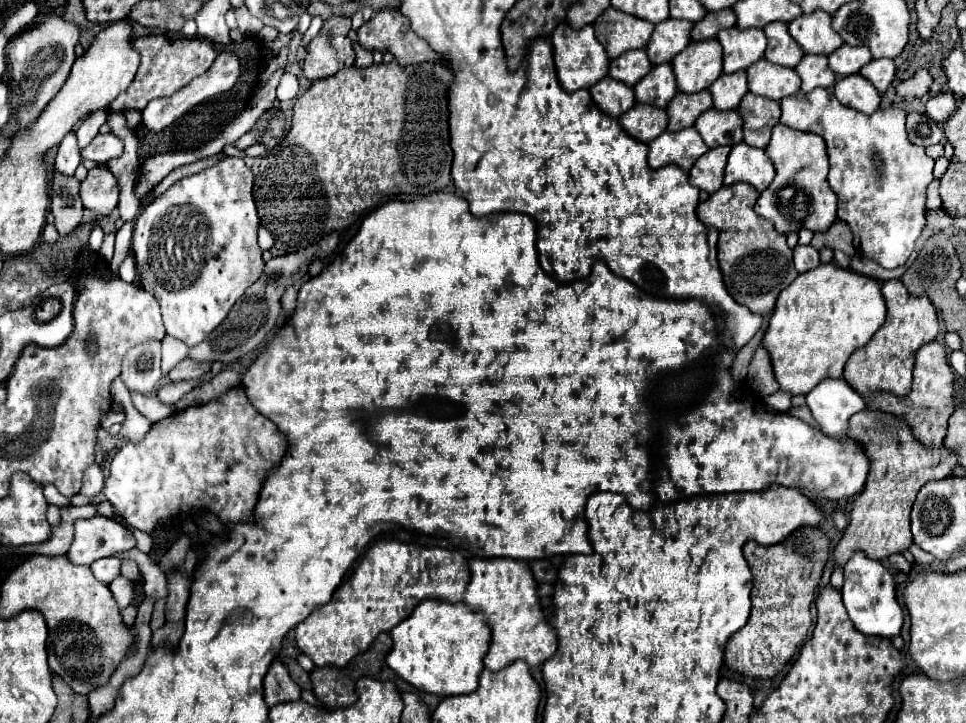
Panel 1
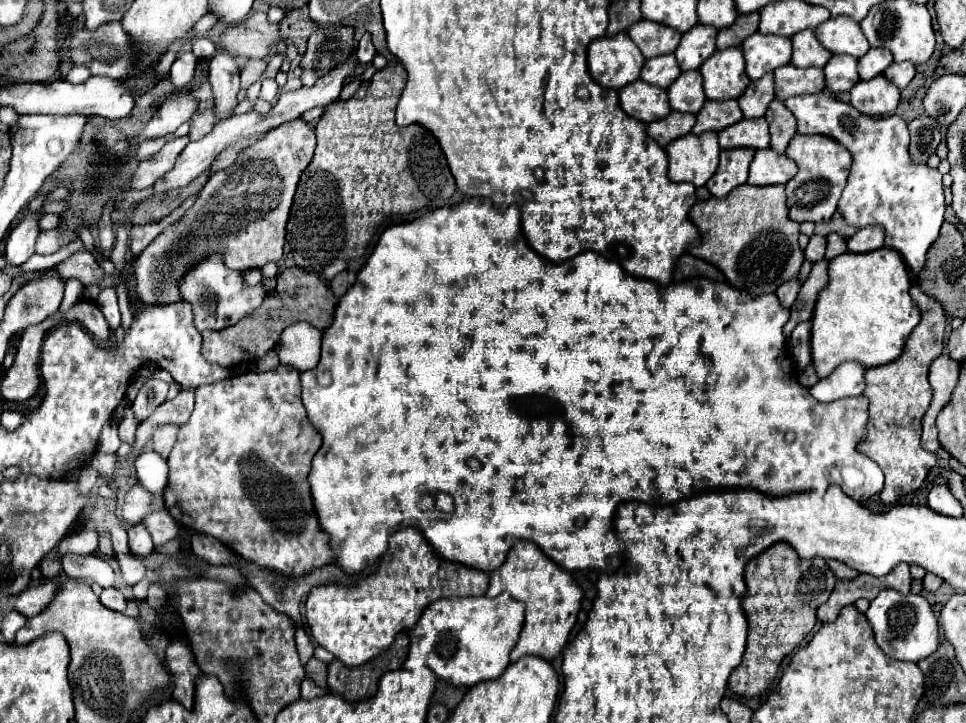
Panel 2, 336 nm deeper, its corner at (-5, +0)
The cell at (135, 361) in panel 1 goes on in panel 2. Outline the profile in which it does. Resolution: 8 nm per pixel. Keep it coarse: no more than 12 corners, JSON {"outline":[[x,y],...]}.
{"outline":[[146,381],[132,403],[134,419],[142,423],[166,401],[168,383]]}

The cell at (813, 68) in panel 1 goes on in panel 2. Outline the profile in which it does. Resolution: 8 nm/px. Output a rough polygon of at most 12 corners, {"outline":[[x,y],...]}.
{"outline":[[832,55],[824,67],[830,93],[860,81],[856,57]]}

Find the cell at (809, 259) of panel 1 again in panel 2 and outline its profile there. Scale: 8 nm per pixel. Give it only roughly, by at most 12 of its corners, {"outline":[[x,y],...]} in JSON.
{"outline":[[812,235],[804,253],[812,263],[824,259],[826,237]]}

